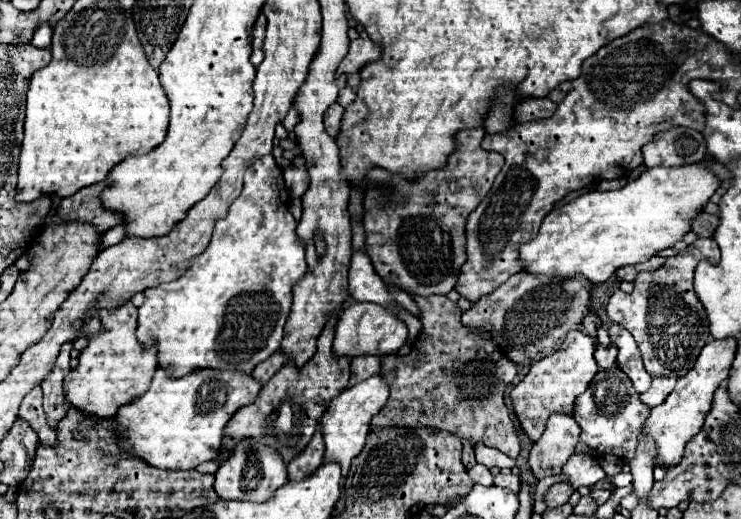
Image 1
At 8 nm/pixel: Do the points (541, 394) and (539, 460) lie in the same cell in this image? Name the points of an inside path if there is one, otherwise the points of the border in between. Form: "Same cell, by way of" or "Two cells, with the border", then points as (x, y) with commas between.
Two cells, with the border (534, 443), (537, 443), (541, 439), (543, 432), (545, 432), (546, 430), (546, 425), (548, 419), (550, 418), (550, 415), (556, 413), (574, 415)

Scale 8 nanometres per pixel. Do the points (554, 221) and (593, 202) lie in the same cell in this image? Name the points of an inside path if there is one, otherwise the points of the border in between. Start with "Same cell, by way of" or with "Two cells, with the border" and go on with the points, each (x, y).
Same cell, by way of (554, 216), (564, 209), (574, 213), (590, 211)

